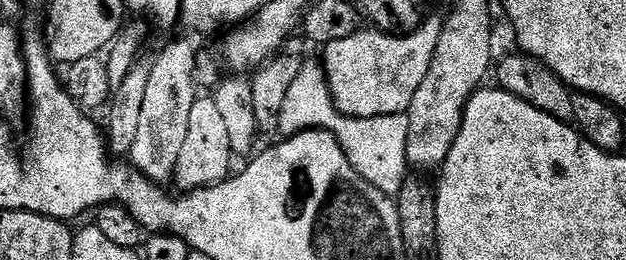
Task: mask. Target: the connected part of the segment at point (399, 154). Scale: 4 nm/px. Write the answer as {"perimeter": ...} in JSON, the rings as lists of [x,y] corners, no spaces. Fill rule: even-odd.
{"perimeter":[[[306,63],[302,71],[298,71],[298,79],[290,87],[286,99],[282,102],[279,132],[284,137],[293,137],[305,129],[324,129],[338,139],[342,151],[346,151],[346,159],[378,191],[389,195],[399,194],[410,173],[408,156],[406,155],[406,139],[410,135],[410,123],[402,113],[385,117],[347,117],[332,101],[332,92],[328,86],[328,76],[324,74],[323,64]]]}

